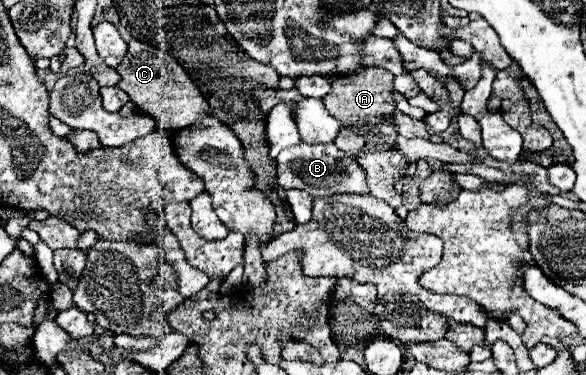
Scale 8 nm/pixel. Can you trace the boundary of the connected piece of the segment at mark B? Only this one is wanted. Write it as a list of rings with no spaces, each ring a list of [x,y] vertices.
[[[304,144],[284,148],[276,158],[276,170],[278,178],[276,184],[280,188],[298,188],[308,192],[312,198],[318,196],[330,196],[336,192],[356,192],[356,194],[368,194],[366,186],[366,172],[360,168],[360,164],[346,152],[338,150],[334,144]]]

